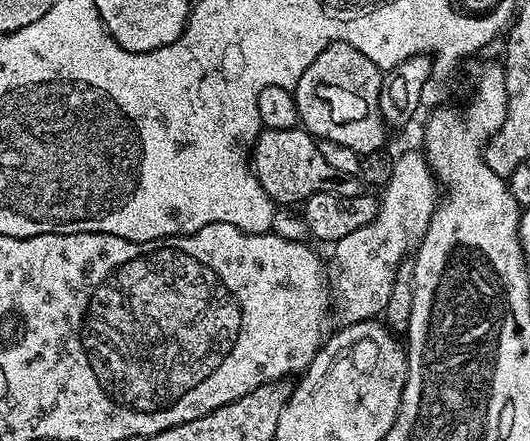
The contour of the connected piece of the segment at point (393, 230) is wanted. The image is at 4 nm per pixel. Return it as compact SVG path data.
M421 149L404 151L390 170L386 191L380 194L378 215L364 228L356 228L356 232L348 232L348 236L333 243L334 267L329 267L328 281L332 314L339 318L339 323L351 326L368 322L385 311L396 270L412 250L410 234L414 240L422 239L439 201L438 179L430 171L425 153Z

